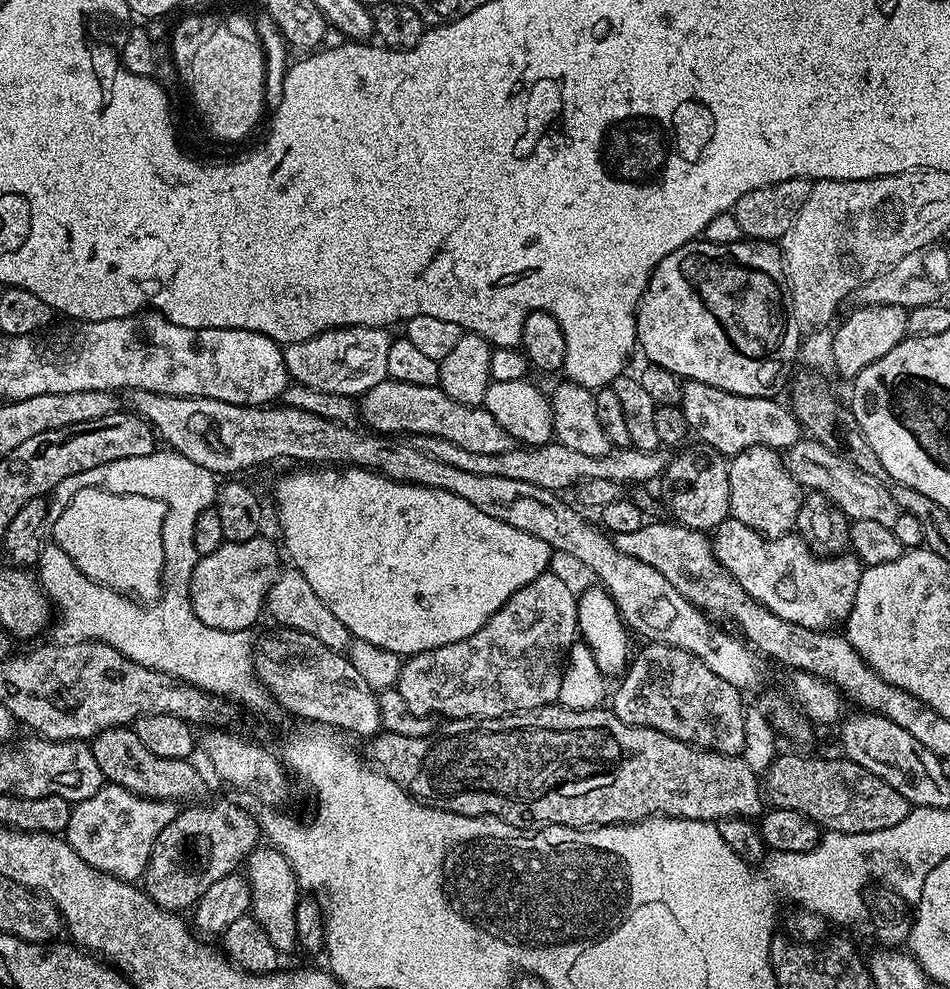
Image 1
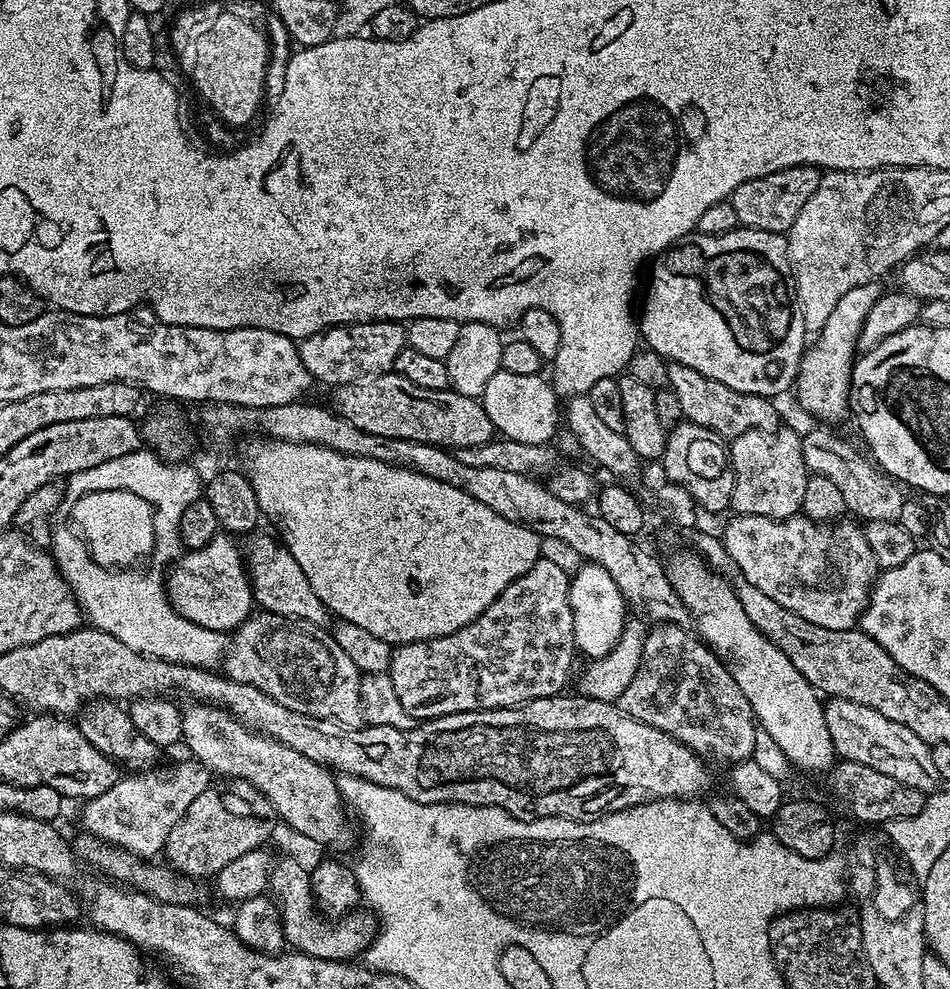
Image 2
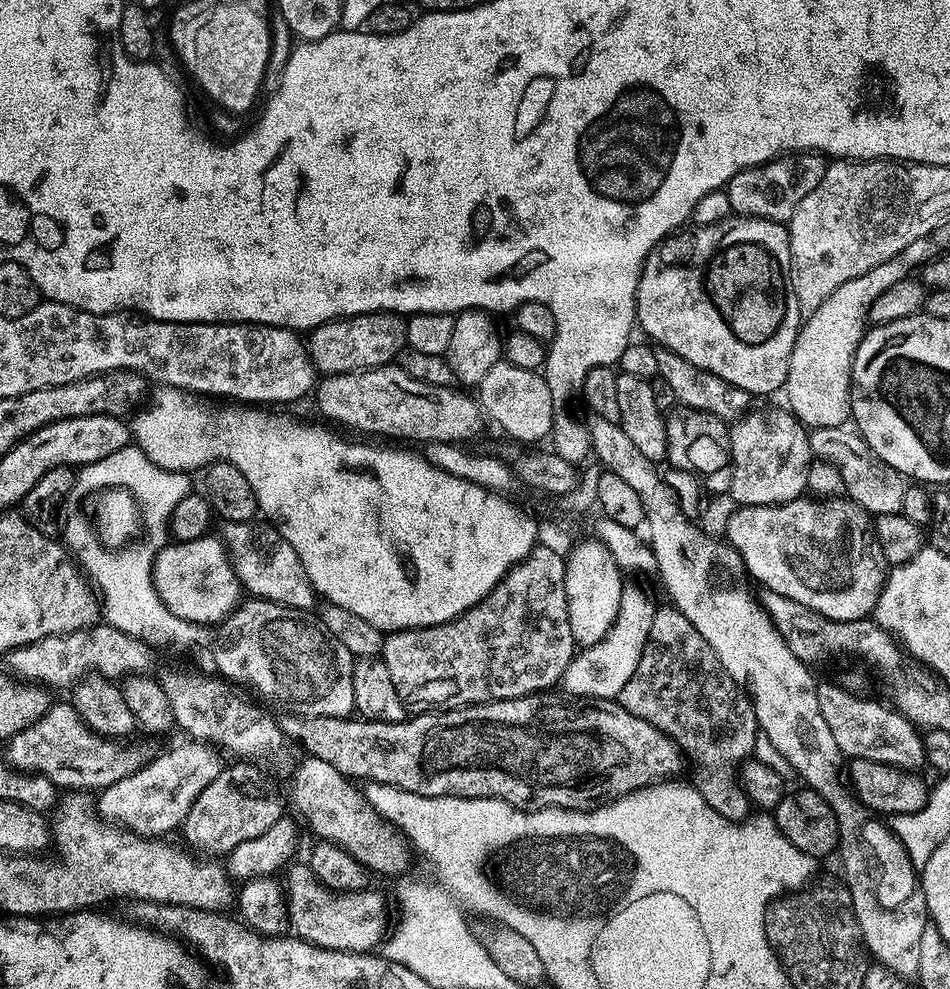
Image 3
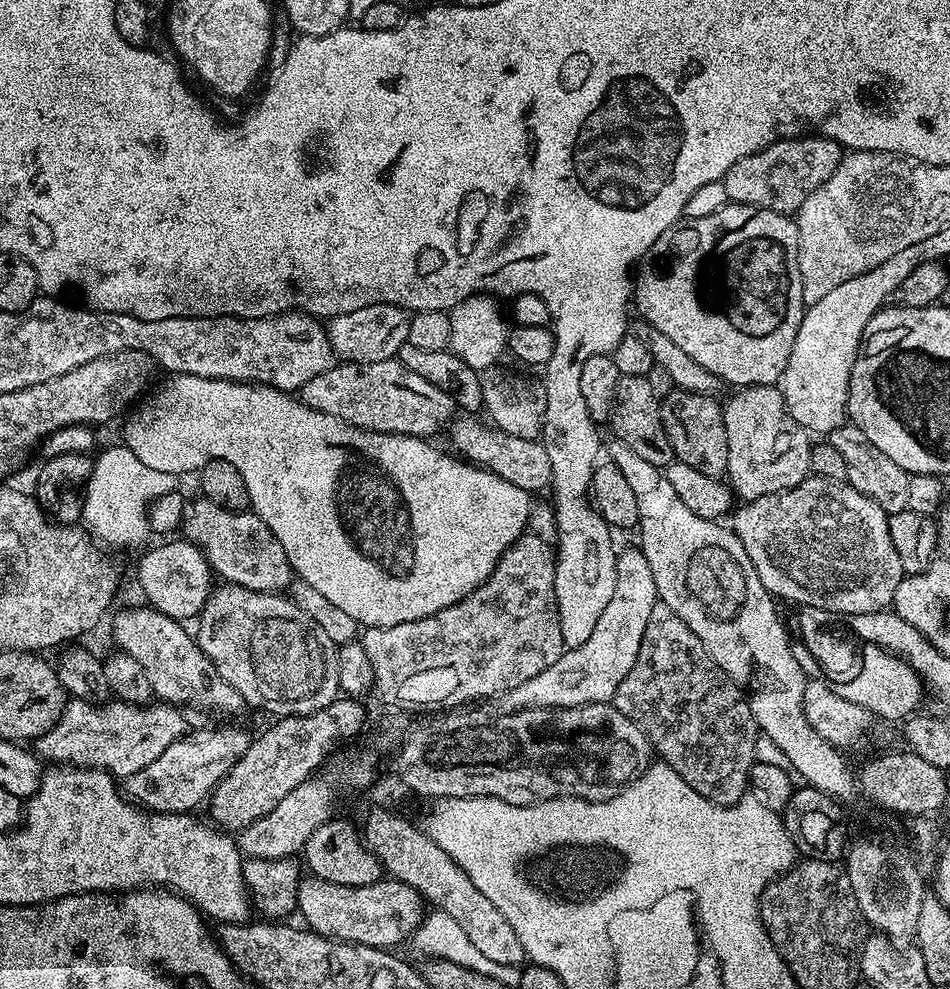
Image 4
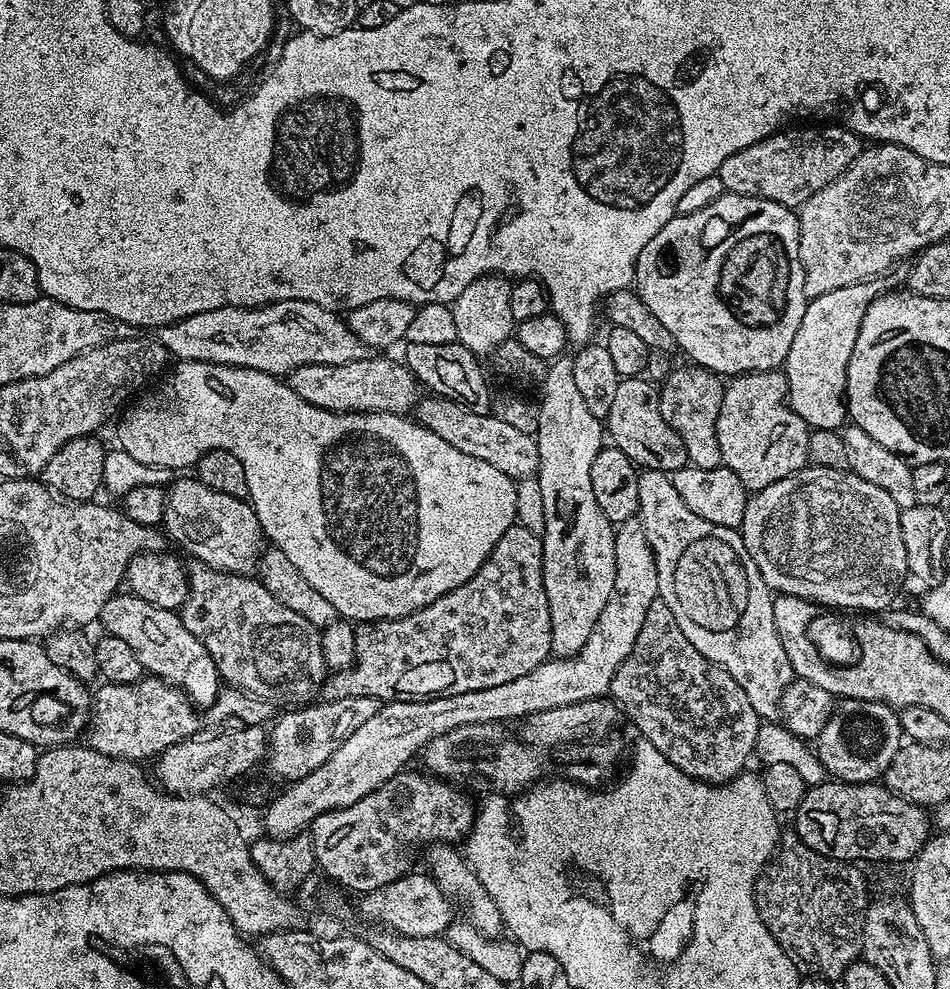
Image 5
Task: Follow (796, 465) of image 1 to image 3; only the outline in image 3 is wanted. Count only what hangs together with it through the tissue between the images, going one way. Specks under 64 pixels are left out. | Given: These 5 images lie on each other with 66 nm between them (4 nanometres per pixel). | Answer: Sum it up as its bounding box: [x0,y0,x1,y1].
[808,426,906,517]

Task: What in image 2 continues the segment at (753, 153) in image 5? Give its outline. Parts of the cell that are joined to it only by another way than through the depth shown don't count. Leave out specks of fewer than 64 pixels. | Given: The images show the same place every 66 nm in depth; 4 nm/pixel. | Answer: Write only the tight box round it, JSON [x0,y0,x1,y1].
[730,164,821,234]

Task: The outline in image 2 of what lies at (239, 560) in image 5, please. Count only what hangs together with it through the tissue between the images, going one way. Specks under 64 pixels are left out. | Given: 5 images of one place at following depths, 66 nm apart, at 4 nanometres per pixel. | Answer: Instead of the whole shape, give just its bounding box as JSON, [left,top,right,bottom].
[246,534,330,625]

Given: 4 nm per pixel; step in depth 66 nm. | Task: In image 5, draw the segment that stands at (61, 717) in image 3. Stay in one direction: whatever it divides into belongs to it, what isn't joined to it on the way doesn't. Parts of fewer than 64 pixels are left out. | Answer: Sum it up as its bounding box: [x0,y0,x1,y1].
[86,675,201,762]

